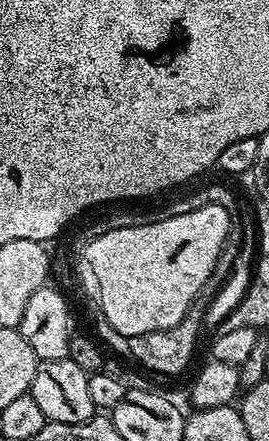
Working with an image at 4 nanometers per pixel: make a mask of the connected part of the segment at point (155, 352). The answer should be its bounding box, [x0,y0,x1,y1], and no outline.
[128,224,244,376]

